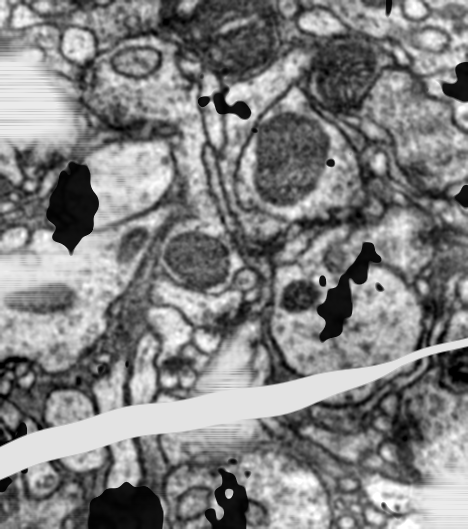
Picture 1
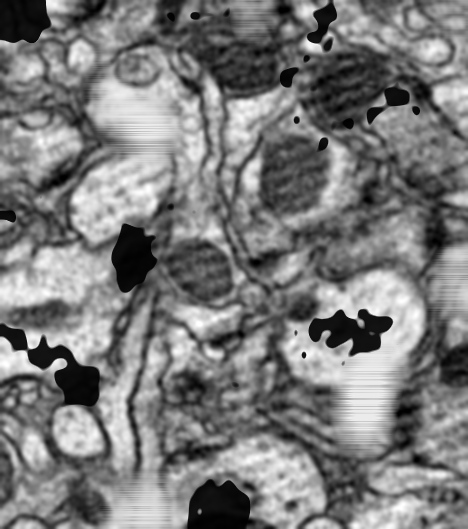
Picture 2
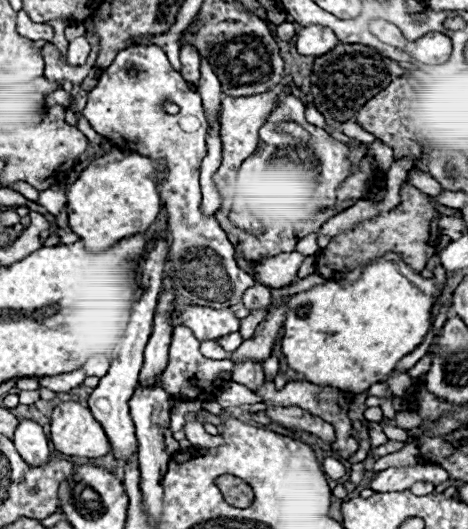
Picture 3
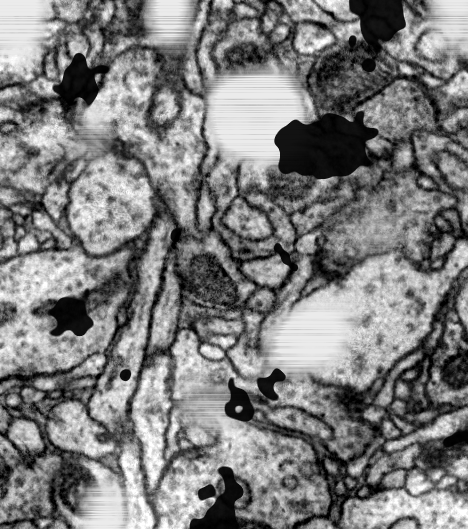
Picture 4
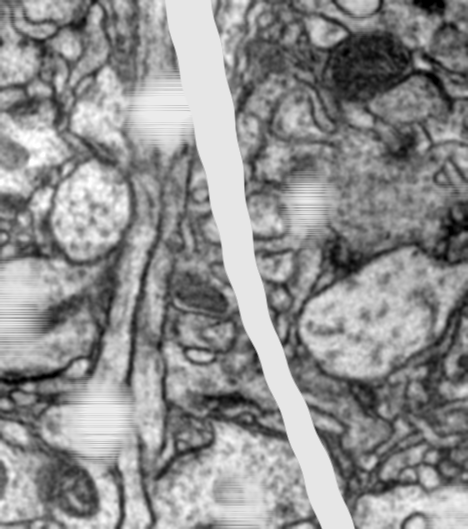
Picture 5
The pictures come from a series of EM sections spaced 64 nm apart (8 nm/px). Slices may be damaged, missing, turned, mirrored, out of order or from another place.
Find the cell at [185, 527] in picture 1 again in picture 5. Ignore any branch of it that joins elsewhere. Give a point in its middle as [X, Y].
[193, 525]

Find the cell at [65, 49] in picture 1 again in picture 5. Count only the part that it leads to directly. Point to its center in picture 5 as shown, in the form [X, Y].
[68, 42]

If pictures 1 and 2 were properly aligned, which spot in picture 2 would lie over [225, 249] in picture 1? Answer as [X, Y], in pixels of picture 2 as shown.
[228, 259]

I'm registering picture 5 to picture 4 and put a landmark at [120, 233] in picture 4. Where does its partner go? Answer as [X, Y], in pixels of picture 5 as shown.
[102, 239]

